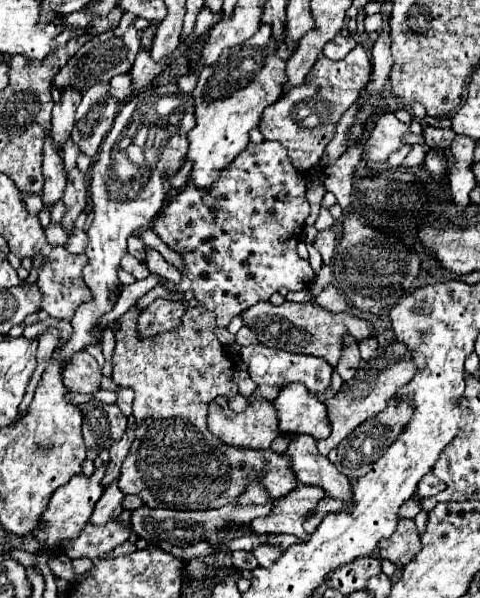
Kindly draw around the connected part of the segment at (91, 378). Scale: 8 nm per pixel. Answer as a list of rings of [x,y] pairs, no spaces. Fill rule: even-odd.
[[[85,351],[75,353],[63,365],[61,375],[63,375],[65,387],[69,387],[71,391],[77,391],[77,393],[95,393],[99,389],[101,377],[103,377],[97,361]]]

